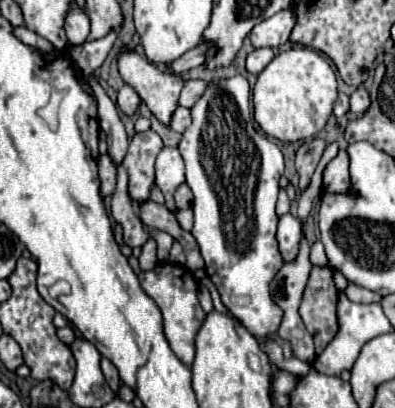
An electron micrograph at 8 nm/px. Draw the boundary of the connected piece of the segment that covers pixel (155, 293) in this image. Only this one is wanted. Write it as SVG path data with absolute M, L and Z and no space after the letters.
M160 262L160 264L156 264L154 270L142 272L138 278L140 278L140 286L144 288L144 292L158 304L158 308L164 316L164 334L166 334L170 348L186 366L190 366L194 362L194 336L206 316L198 302L198 294L196 294L198 284L196 284L192 272L186 266Z

